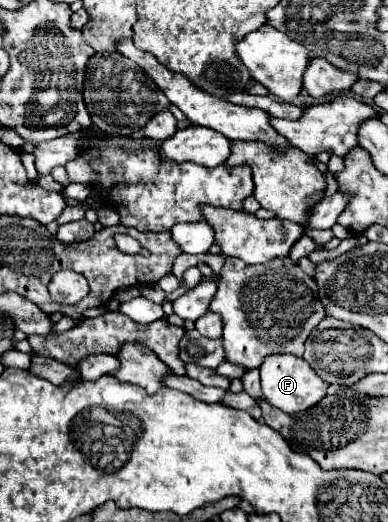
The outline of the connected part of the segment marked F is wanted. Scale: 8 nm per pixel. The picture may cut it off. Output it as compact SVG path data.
M294 355L266 357L260 365L260 377L262 377L264 399L286 413L298 413L316 405L326 395L326 387L328 387L302 357L294 357Z

